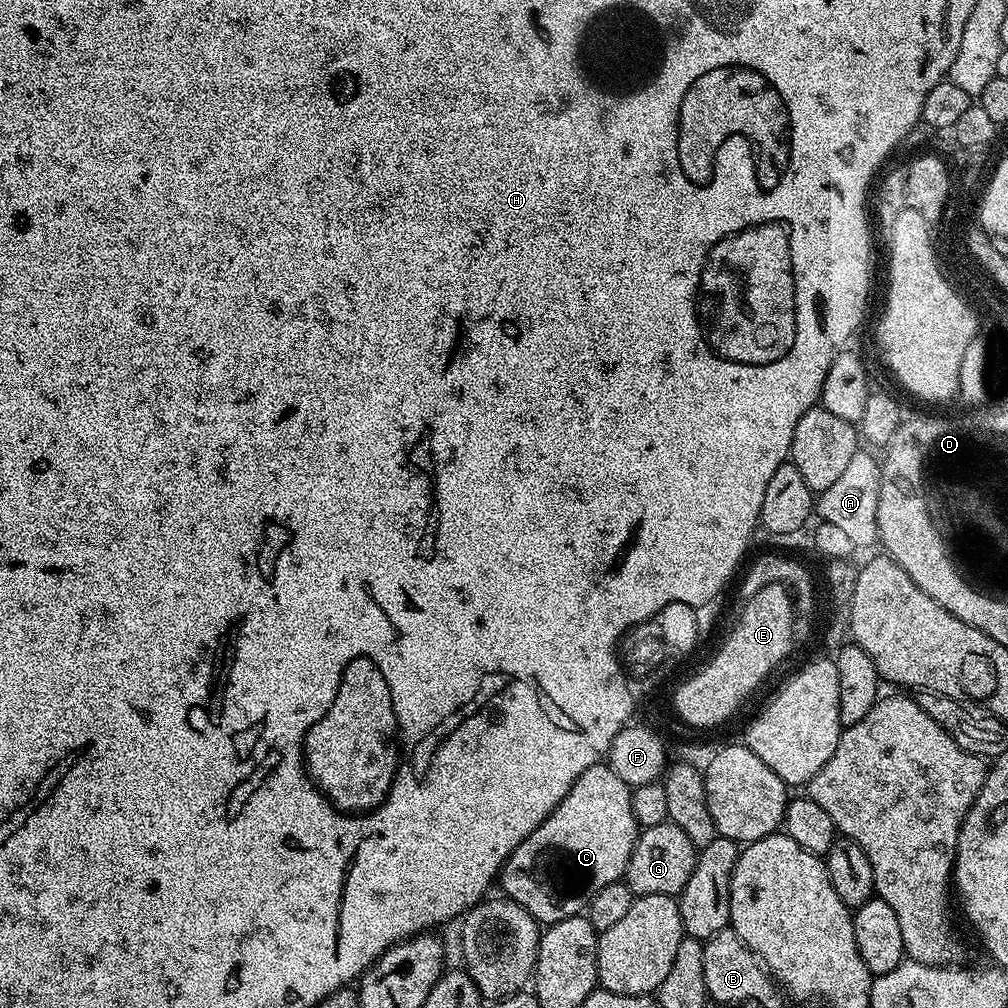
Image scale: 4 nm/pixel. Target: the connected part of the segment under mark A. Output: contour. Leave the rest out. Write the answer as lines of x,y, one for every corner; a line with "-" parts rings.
858,450
854,458
850,458
846,470
834,481
830,490
819,493
814,508
819,519
823,522
834,522
850,538
850,542
857,548
864,548
867,544
876,544
876,515
880,501
880,464
864,450

